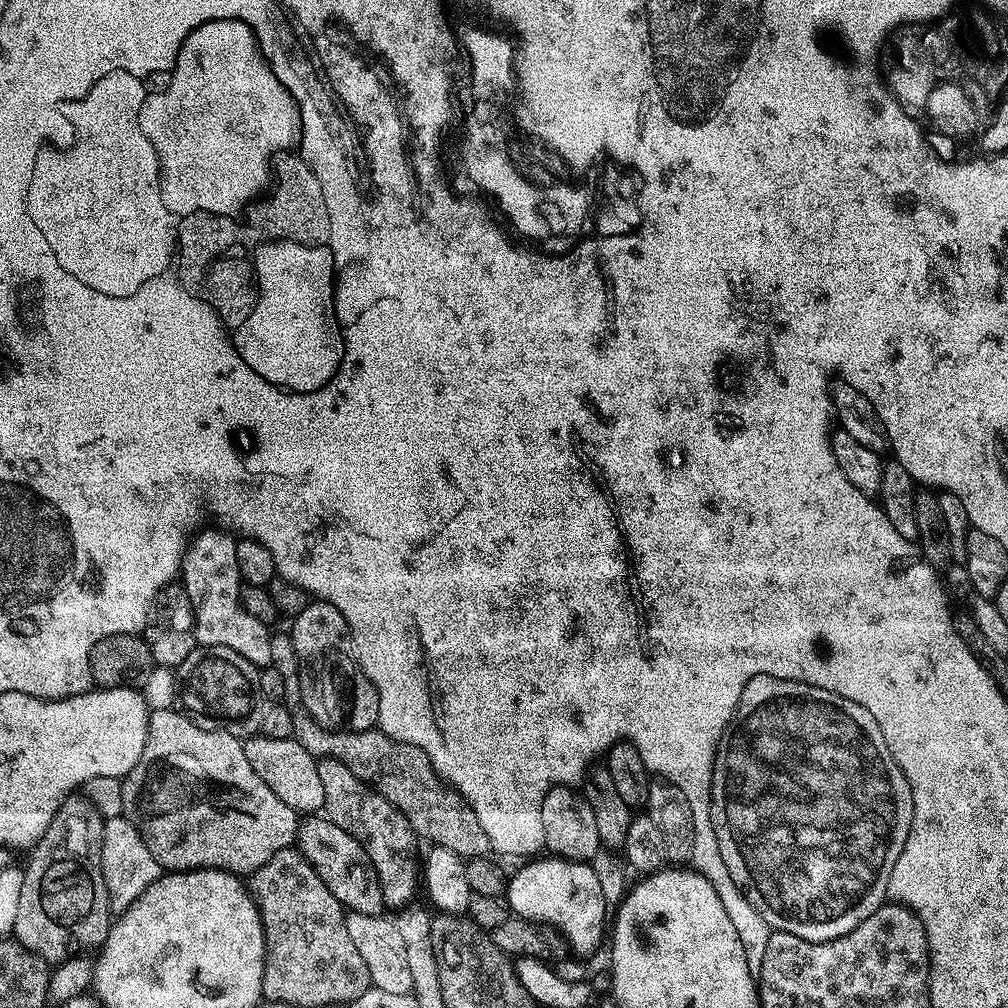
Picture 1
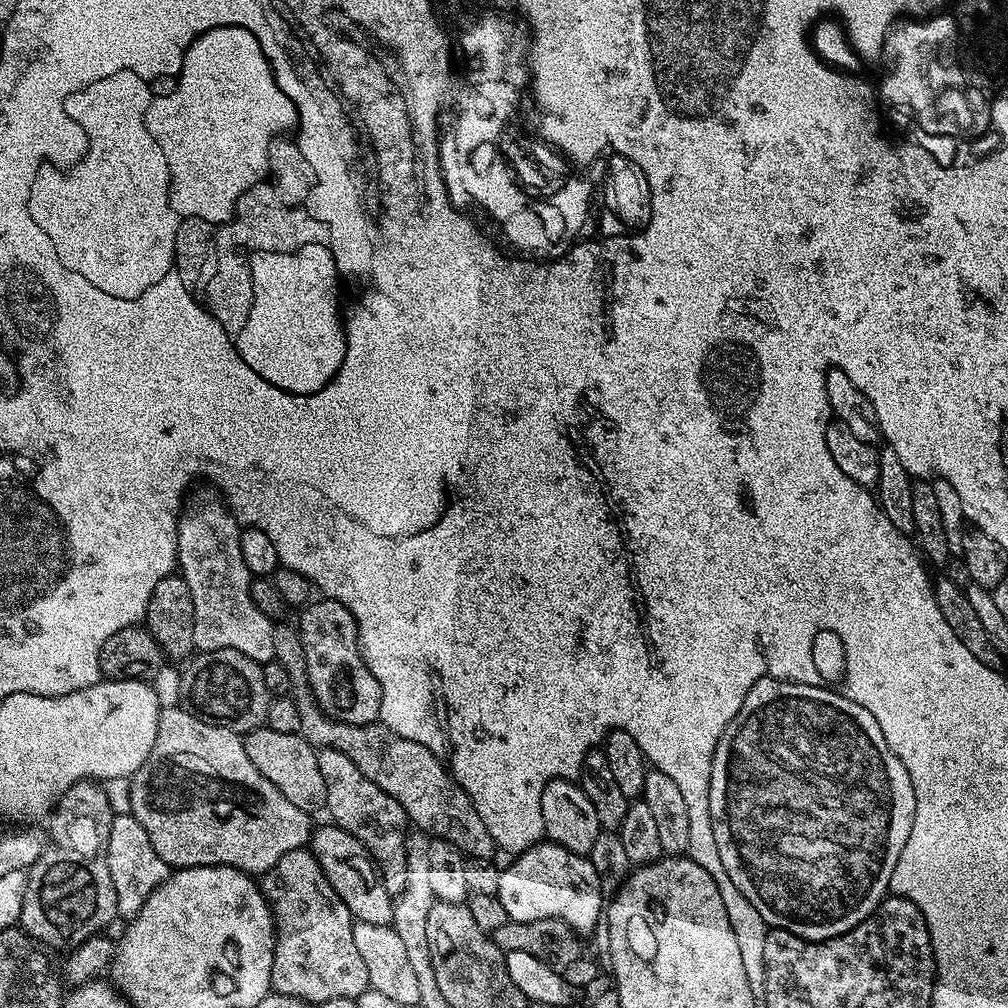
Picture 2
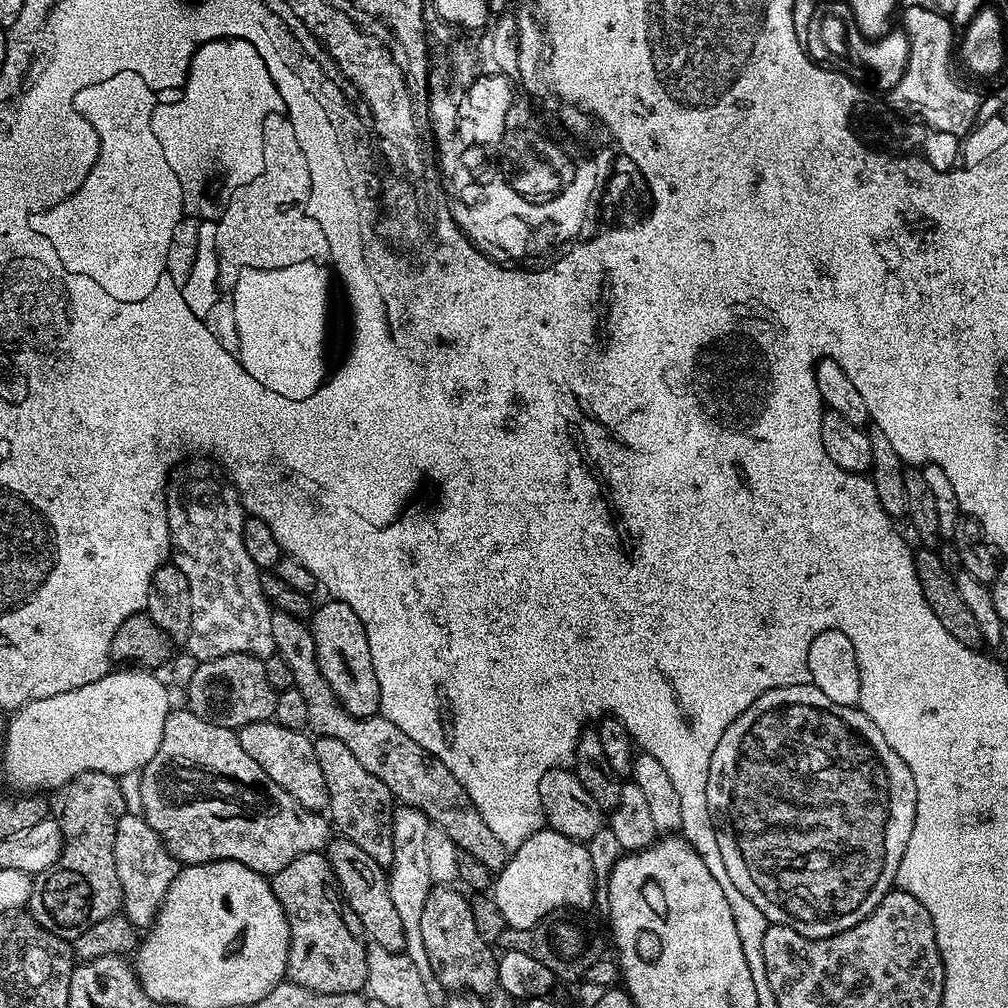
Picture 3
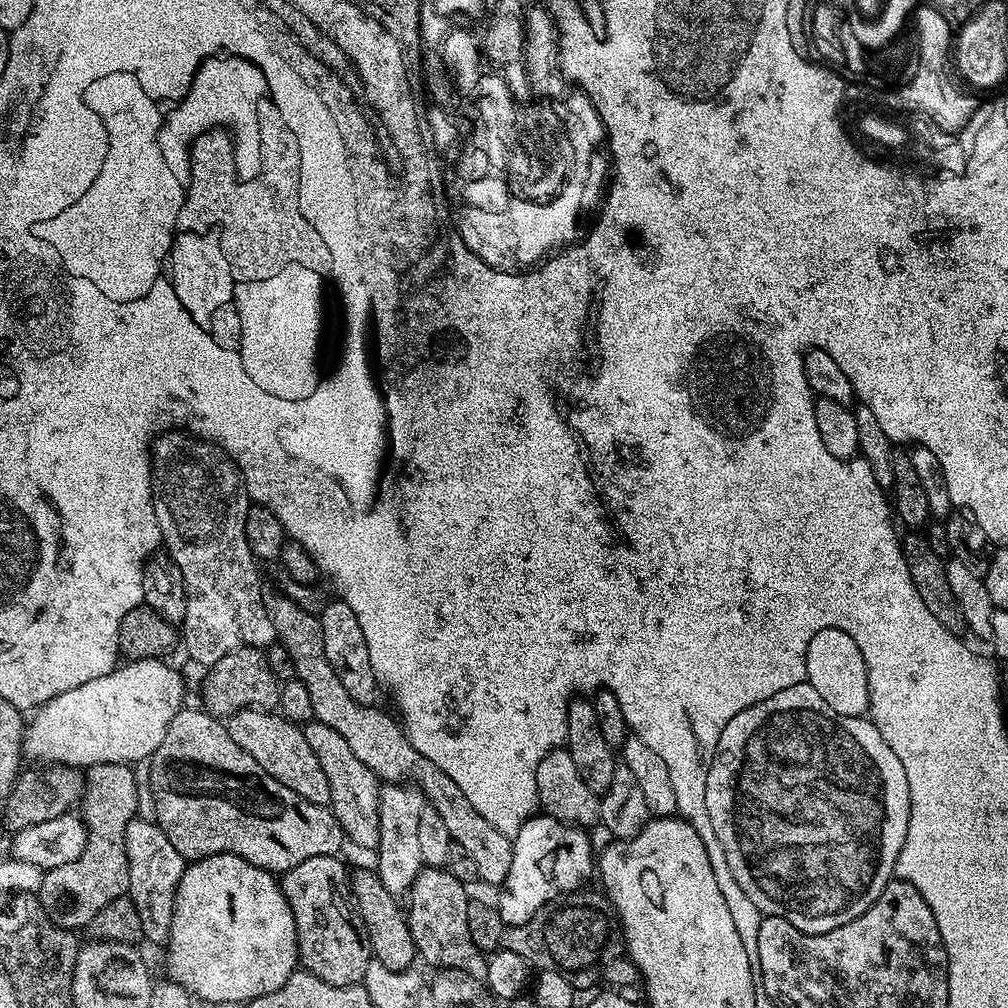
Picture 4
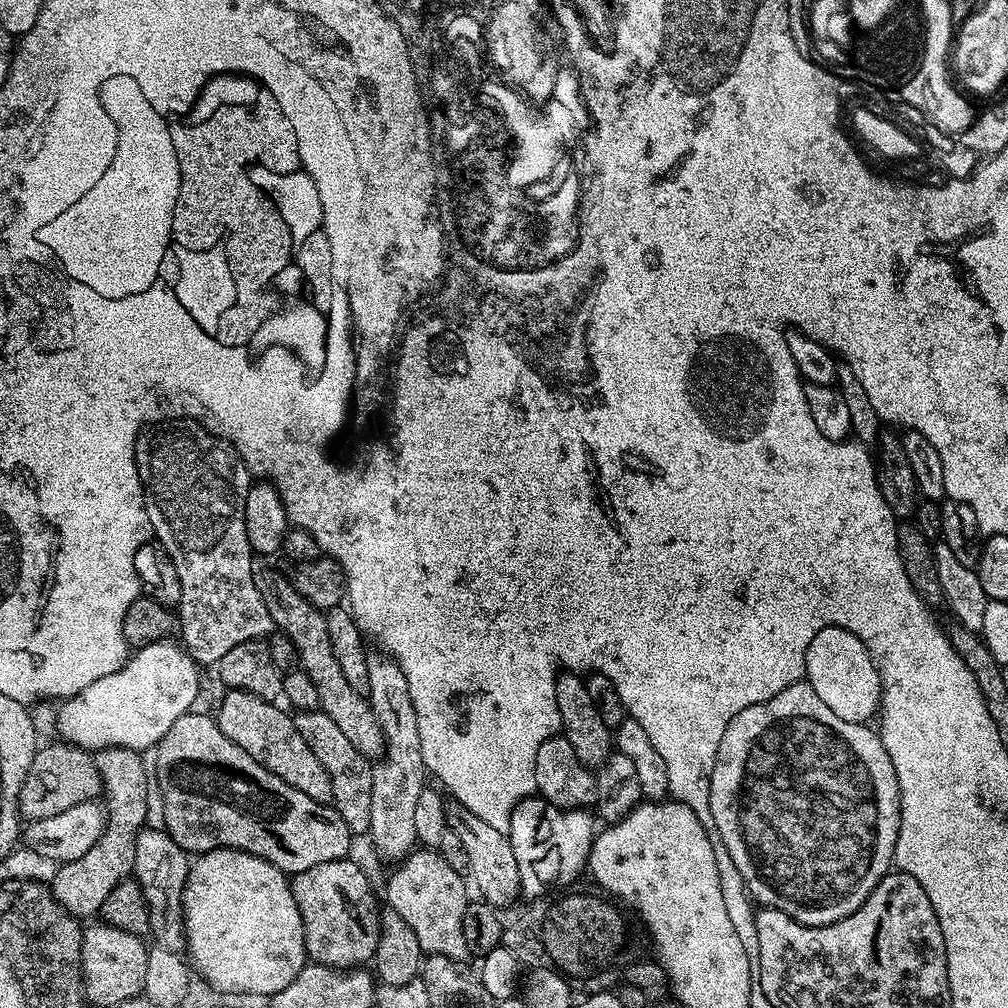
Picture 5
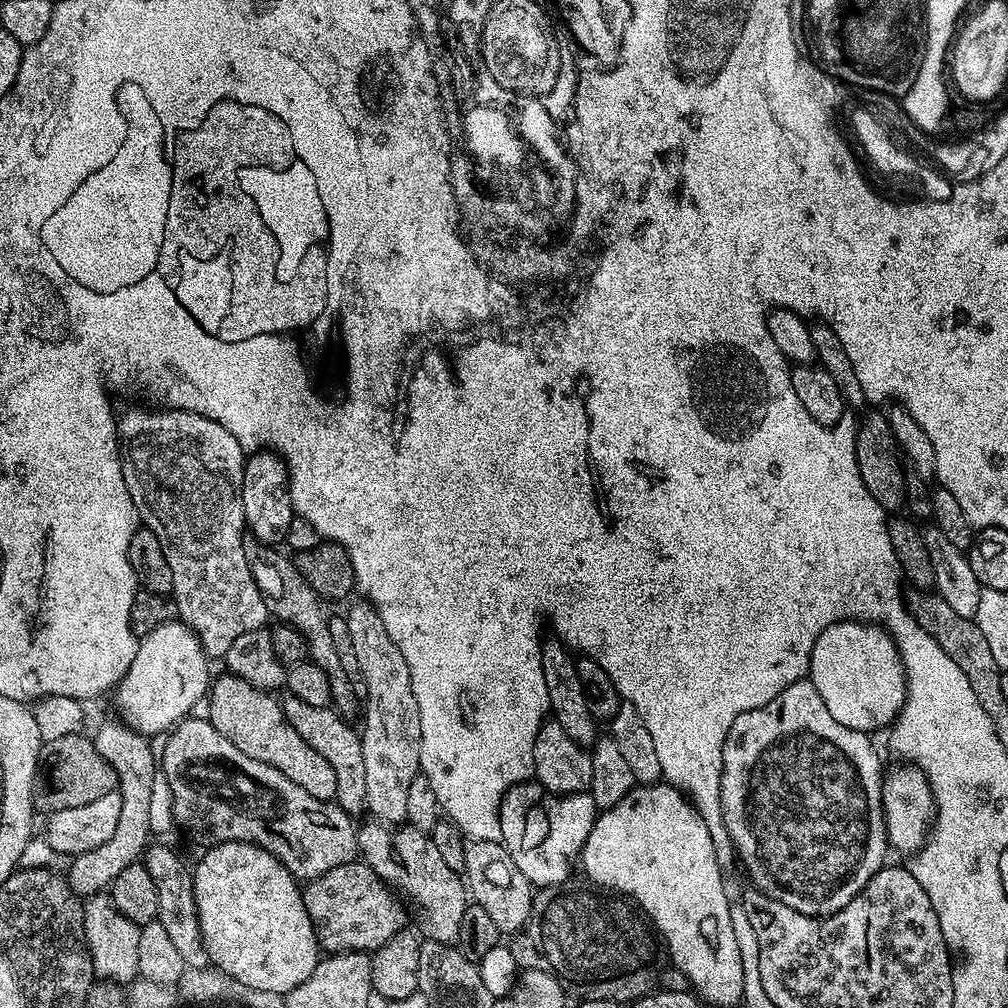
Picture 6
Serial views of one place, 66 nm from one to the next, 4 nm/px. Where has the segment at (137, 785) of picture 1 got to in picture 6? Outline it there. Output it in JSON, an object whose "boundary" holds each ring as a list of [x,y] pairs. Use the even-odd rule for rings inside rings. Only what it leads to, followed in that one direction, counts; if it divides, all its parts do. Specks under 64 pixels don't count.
{"boundary":[[[185,718],[167,733],[164,744],[164,756],[159,757],[158,768],[162,780],[168,783],[168,792],[172,795],[172,816],[188,832],[193,832],[200,840],[208,840],[209,845],[226,842],[246,842],[264,848],[297,881],[307,882],[334,870],[334,866],[351,864],[357,859],[360,843],[356,840],[358,831],[353,817],[343,812],[333,801],[319,800],[306,794],[302,786],[294,786],[286,774],[242,754],[234,742],[222,738],[209,720]]]}

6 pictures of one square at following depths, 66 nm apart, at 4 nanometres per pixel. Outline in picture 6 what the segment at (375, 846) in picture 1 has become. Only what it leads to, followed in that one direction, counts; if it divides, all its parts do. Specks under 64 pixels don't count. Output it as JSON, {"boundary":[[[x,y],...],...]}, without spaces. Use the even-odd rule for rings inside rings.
{"boundary":[[[291,694],[285,695],[282,700],[282,707],[290,726],[298,730],[298,735],[303,740],[314,746],[318,754],[330,762],[334,769],[334,778],[338,781],[338,790],[334,803],[350,817],[359,817],[358,814],[367,809],[366,802],[366,758],[362,758],[362,742],[360,732],[352,729],[347,724],[345,717],[337,712],[332,706],[310,706],[302,702],[302,698]]]}

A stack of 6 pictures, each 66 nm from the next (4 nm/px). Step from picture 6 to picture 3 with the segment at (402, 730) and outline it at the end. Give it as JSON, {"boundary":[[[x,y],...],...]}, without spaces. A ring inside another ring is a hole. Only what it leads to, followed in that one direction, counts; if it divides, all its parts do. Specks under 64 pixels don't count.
{"boundary":[[[397,807],[392,814],[392,837],[394,838],[394,858],[391,868],[387,869],[390,898],[398,909],[398,918],[402,918],[402,930],[406,930],[404,952],[414,962],[422,982],[426,986],[426,994],[430,994],[430,1002],[434,1006],[443,1005],[446,989],[438,982],[434,970],[430,966],[430,958],[426,958],[426,946],[422,942],[422,909],[426,906],[426,898],[432,893],[434,881],[430,874],[430,866],[426,855],[426,838],[430,821],[426,814],[417,808]]]}

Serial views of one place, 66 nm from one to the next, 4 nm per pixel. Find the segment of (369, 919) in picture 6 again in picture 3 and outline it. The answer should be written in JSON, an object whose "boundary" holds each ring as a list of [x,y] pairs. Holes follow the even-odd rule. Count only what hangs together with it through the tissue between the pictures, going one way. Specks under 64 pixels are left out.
{"boundary":[[[323,851],[302,854],[275,872],[270,883],[290,928],[287,979],[322,994],[360,992],[368,982],[364,927],[340,893],[327,855]]]}

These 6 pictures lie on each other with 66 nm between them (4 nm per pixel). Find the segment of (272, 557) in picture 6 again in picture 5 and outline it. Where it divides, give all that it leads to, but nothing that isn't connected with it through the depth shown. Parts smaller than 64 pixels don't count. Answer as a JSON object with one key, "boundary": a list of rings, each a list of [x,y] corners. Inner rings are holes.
{"boundary":[[[253,563],[252,573],[254,574],[254,586],[258,586],[258,594],[262,594],[262,602],[266,602],[266,610],[270,610],[270,618],[273,625],[278,629],[279,635],[290,638],[294,642],[294,650],[298,650],[300,659],[299,671],[305,672],[313,679],[314,686],[318,686],[319,711],[324,712],[342,730],[342,735],[349,740],[362,755],[369,758],[380,758],[385,755],[384,731],[378,726],[378,718],[374,718],[372,705],[368,703],[365,693],[354,690],[350,682],[342,674],[342,666],[334,655],[334,645],[330,643],[330,630],[328,629],[328,618],[323,611],[316,609],[295,589],[293,581],[283,576],[276,568],[271,568],[271,563]]]}

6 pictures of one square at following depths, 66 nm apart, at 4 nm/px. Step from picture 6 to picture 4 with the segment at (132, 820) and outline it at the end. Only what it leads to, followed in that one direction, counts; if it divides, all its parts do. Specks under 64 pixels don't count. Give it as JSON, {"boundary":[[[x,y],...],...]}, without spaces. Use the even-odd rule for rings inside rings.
{"boundary":[[[95,764],[87,769],[84,794],[78,808],[82,813],[84,829],[88,831],[88,841],[74,862],[45,871],[38,893],[41,906],[58,926],[73,930],[87,929],[90,918],[94,918],[102,906],[114,902],[114,898],[128,891],[126,826],[137,815],[136,800],[132,797],[136,776],[132,771],[126,764]]]}

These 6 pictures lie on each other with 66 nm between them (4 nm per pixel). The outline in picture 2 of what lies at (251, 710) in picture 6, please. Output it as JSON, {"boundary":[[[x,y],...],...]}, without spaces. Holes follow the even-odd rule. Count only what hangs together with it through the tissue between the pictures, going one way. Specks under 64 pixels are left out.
{"boundary":[[[267,726],[255,728],[243,737],[246,754],[250,762],[267,778],[274,787],[281,792],[298,810],[315,814],[321,811],[326,802],[326,782],[322,782],[322,774],[318,770],[317,749],[304,741],[299,732],[294,734],[281,734],[278,730],[270,730]]]}

